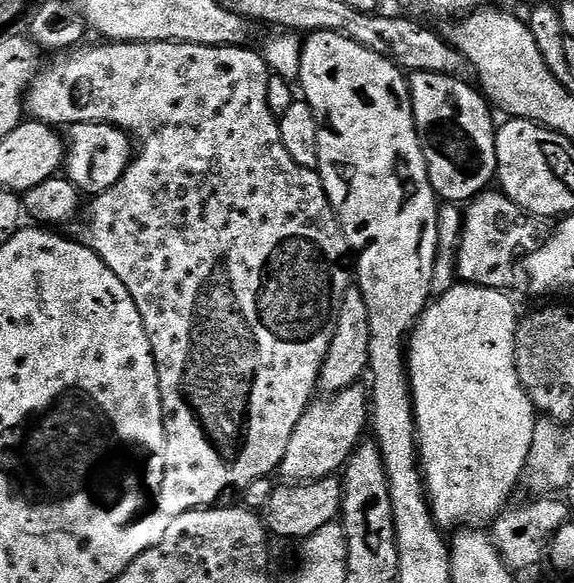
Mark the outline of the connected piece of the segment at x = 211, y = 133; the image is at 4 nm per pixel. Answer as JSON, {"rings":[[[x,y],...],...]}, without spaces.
{"rings":[[[111,42],[103,45],[105,46],[95,46],[92,50],[80,49],[78,52],[75,52],[80,52],[80,54],[72,53],[70,56],[67,56],[72,56],[72,58],[67,58],[64,62],[59,62],[56,66],[49,67],[48,70],[46,67],[39,77],[32,82],[30,91],[25,99],[25,106],[34,121],[46,122],[49,126],[67,128],[73,122],[104,122],[110,126],[116,126],[119,130],[126,130],[137,143],[137,156],[132,158],[131,167],[124,172],[121,180],[117,184],[113,184],[113,188],[109,188],[105,193],[94,195],[90,199],[91,215],[87,218],[87,227],[83,230],[81,241],[84,246],[89,247],[107,265],[109,272],[113,272],[113,276],[117,276],[117,280],[121,280],[121,284],[125,284],[125,288],[129,288],[129,296],[133,296],[133,304],[137,304],[137,312],[141,312],[141,320],[145,324],[145,332],[149,336],[149,344],[151,345],[151,351],[155,357],[157,372],[159,373],[163,423],[165,424],[165,440],[167,441],[165,472],[163,473],[161,488],[157,491],[157,506],[159,502],[159,510],[164,514],[164,519],[170,520],[190,510],[210,508],[222,499],[219,497],[226,490],[231,490],[234,486],[236,488],[248,486],[253,484],[253,480],[271,478],[274,475],[274,470],[276,473],[282,467],[285,448],[289,448],[289,436],[293,436],[293,428],[297,428],[297,420],[301,420],[301,416],[316,397],[321,364],[329,352],[329,344],[333,340],[333,332],[337,324],[337,312],[341,308],[341,300],[345,296],[345,292],[353,284],[353,274],[352,271],[351,274],[347,271],[347,266],[343,263],[343,257],[349,254],[347,237],[343,235],[343,230],[339,227],[339,217],[335,215],[335,209],[331,206],[329,196],[323,187],[323,181],[319,179],[319,171],[297,165],[293,160],[293,156],[289,156],[289,152],[285,152],[285,144],[281,144],[279,119],[271,111],[267,103],[269,71],[267,63],[263,61],[262,53],[255,51],[254,54],[253,51],[249,50],[250,48],[244,48],[243,46],[202,46],[201,44],[187,42]]]}

